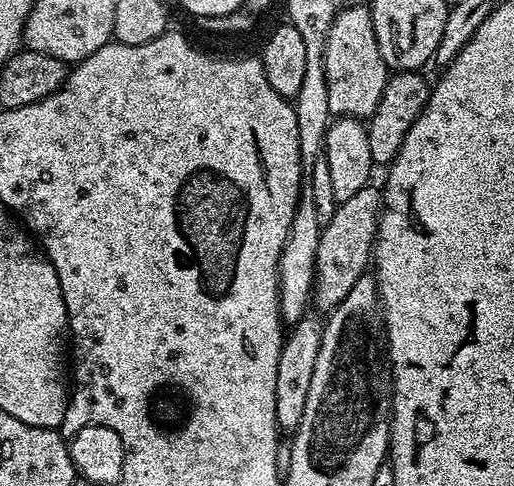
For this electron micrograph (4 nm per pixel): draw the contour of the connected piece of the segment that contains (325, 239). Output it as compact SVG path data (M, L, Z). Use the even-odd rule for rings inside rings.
M369 183L352 198L338 202L333 218L323 226L317 247L315 287L312 291L313 305L321 309L321 312L328 313L339 306L341 300L349 295L357 279L366 274L373 257L381 213L382 192L378 186L374 187L374 184Z

